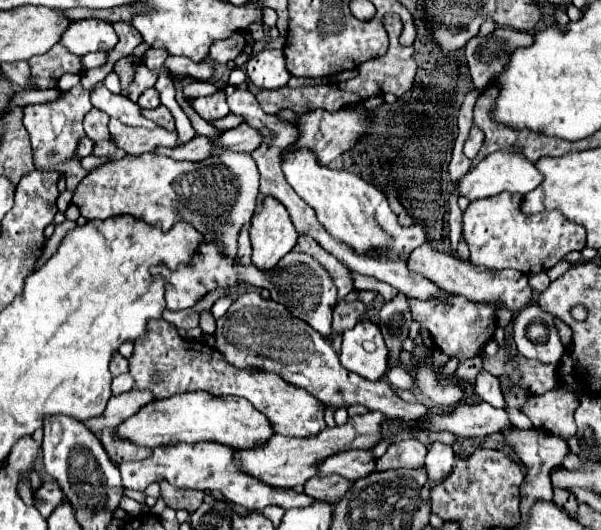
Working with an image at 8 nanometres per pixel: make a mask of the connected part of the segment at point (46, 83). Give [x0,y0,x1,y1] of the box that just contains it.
[29,44,81,90]

